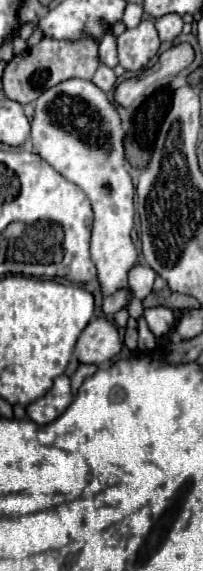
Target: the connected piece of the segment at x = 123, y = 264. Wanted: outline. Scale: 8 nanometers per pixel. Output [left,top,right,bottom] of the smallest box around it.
[32,79,138,295]

